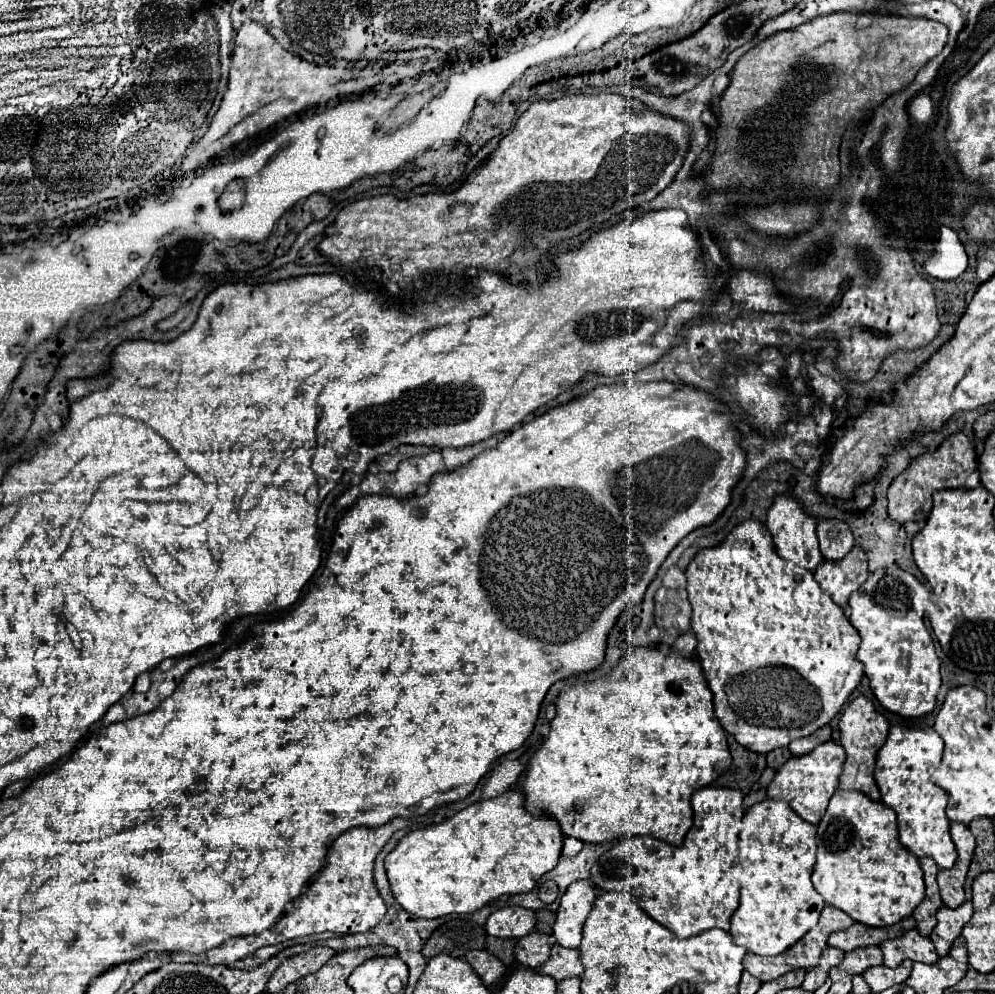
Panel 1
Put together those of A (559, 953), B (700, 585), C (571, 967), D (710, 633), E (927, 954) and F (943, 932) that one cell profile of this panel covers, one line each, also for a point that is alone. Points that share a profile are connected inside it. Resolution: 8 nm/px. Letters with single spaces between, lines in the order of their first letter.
A C
B D
E
F

